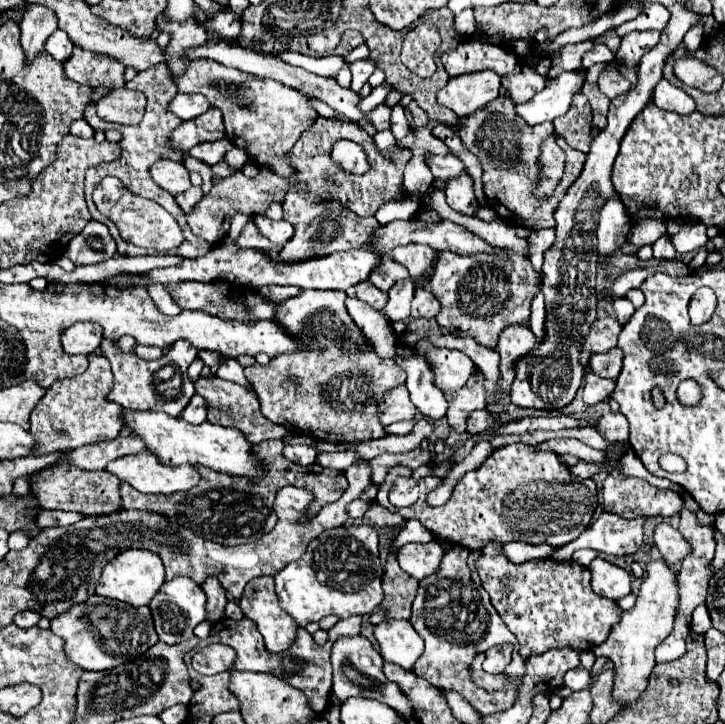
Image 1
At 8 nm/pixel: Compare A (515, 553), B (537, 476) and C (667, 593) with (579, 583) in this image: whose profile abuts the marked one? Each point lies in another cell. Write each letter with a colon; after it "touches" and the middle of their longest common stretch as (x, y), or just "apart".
A: touches (515, 562)
B: touches (488, 543)
C: touches (609, 631)

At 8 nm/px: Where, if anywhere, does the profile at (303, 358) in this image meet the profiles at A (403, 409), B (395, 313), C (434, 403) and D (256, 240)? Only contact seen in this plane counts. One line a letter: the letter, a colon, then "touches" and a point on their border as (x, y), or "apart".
A: touches (380, 403)
B: apart
C: touches (402, 370)
D: apart

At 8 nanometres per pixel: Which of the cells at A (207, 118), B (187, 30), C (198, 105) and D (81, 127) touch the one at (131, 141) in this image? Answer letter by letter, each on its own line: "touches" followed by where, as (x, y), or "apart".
A: touches (170, 141)
B: touches (169, 69)
C: touches (172, 111)
D: touches (90, 125)

